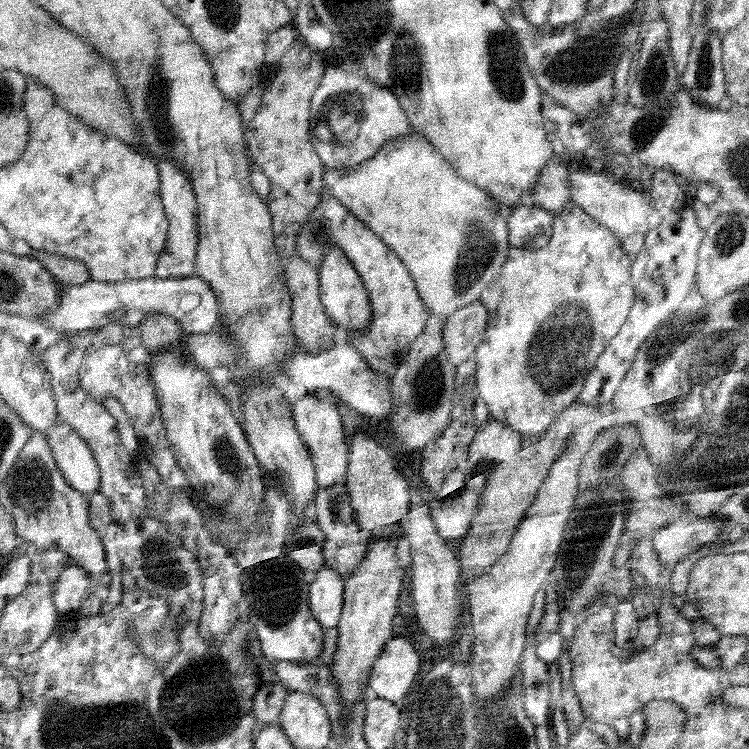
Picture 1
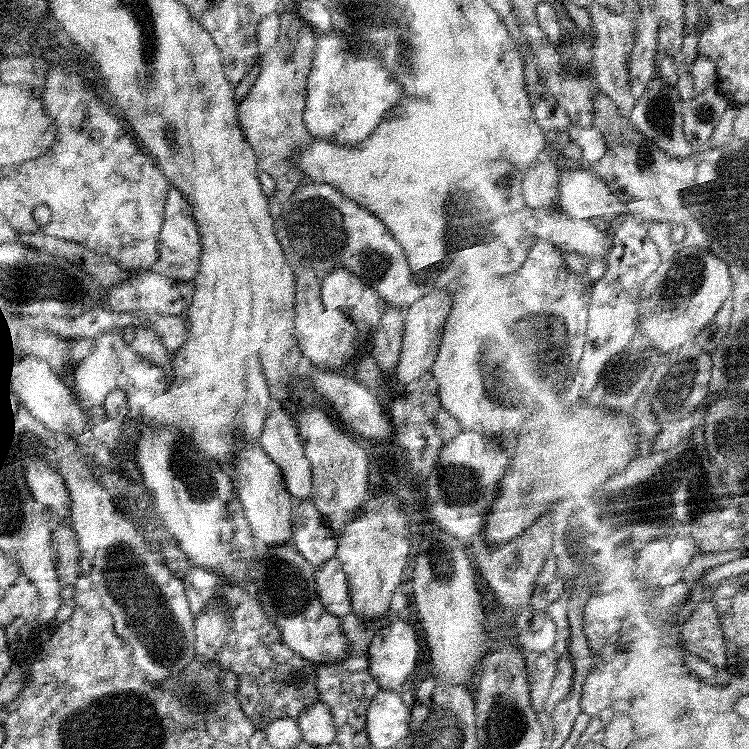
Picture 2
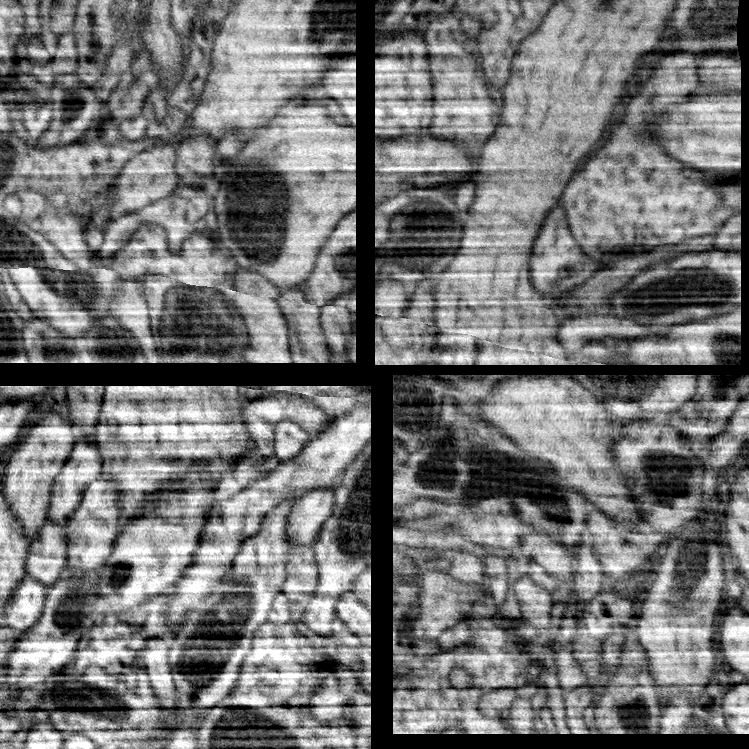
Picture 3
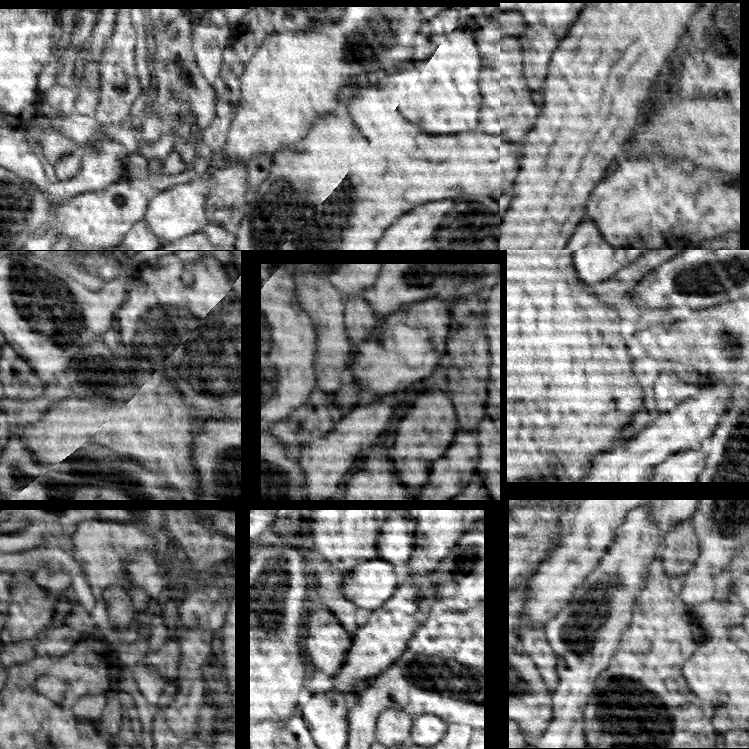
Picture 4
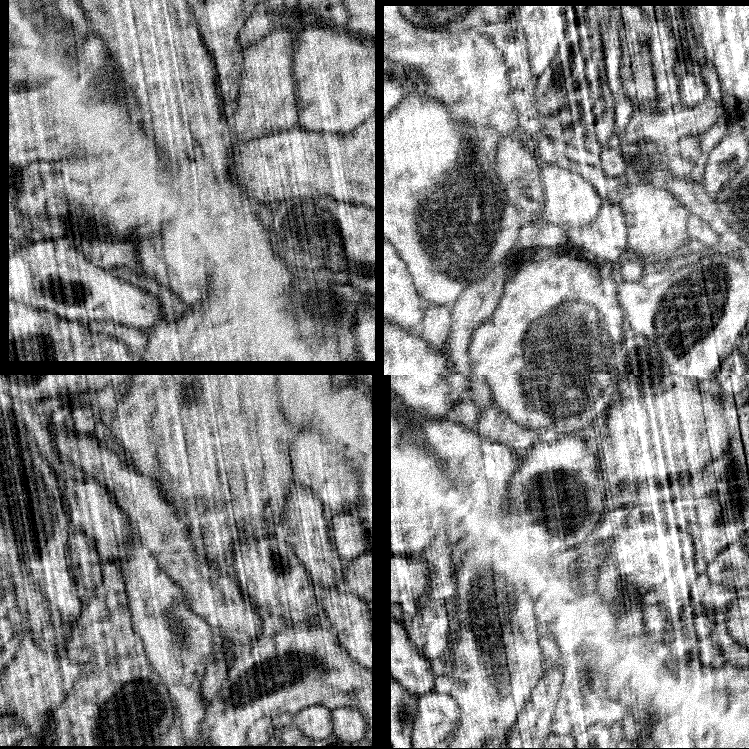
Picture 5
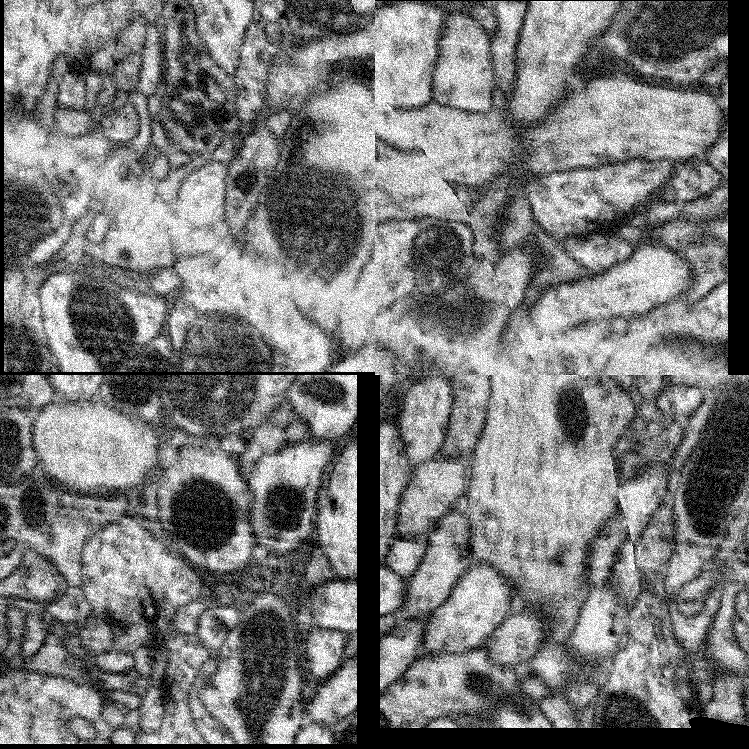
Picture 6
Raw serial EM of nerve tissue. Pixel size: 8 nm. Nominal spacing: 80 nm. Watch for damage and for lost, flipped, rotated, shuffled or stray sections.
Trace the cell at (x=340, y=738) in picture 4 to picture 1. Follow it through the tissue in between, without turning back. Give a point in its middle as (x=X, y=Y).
(x=381, y=717)

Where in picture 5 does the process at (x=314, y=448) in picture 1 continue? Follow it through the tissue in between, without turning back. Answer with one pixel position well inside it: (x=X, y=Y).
(x=316, y=465)

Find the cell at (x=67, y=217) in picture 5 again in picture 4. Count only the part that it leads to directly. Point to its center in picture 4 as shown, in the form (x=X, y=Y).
(x=654, y=207)

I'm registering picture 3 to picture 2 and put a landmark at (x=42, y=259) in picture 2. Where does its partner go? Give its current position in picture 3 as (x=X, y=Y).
(x=692, y=264)

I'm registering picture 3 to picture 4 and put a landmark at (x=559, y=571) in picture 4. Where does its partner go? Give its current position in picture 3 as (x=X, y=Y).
(x=177, y=601)

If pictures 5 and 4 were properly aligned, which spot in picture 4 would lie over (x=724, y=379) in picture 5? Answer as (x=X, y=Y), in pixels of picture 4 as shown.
(x=25, y=388)

